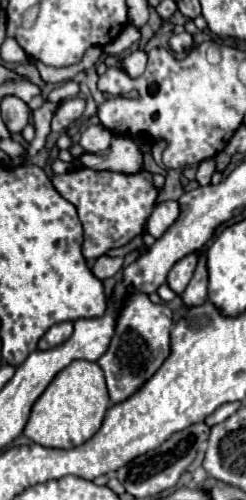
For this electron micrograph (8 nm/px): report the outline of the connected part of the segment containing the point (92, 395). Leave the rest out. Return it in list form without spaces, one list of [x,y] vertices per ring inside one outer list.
[[[75,360],[65,370],[61,370],[39,396],[23,434],[47,448],[75,448],[99,430],[105,416],[105,406],[109,408],[111,400],[107,394],[103,370],[95,362]]]

